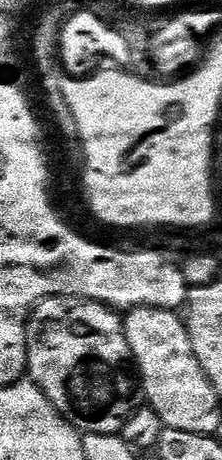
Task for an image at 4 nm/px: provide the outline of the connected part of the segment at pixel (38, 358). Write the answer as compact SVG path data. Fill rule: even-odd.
M53 295L52 297L42 300L42 302L30 312L30 322L26 325L26 369L29 378L46 394L51 405L56 408L72 426L78 428L79 432L87 435L91 435L92 433L119 434L122 426L124 426L128 420L133 419L136 412L139 410L140 376L136 370L134 357L130 353L123 316L119 314L115 308L108 307L104 303L98 303L94 299L80 299L73 295Z

